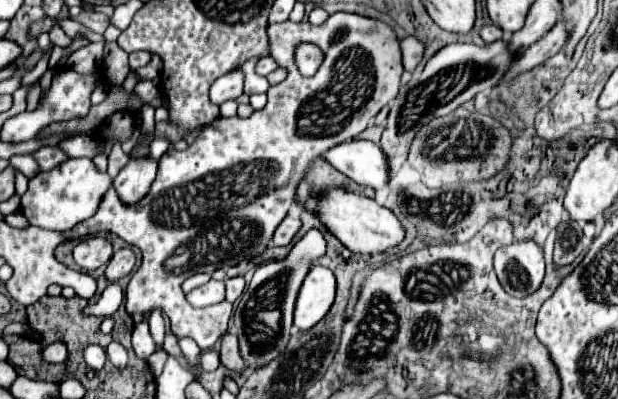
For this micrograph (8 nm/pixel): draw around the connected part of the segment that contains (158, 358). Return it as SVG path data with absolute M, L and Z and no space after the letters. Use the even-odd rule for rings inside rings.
M161 349L161 351L155 351L151 357L149 357L149 367L151 367L151 373L155 375L155 377L159 377L161 375L161 371L163 371L163 367L165 367L165 361L169 359L169 353L165 351L165 349Z

